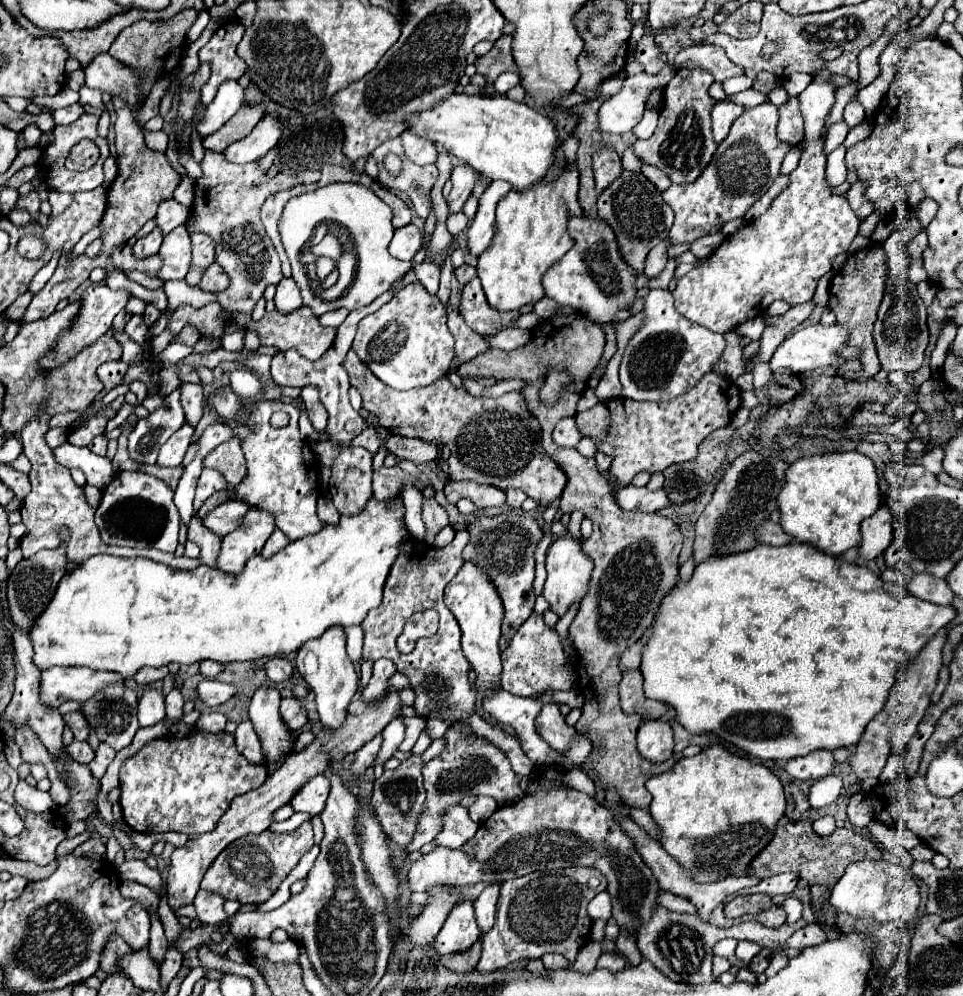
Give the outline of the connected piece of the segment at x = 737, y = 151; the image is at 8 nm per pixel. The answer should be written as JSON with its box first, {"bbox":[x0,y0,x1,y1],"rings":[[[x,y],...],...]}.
{"bbox":[663,101,790,243],"rings":[[[769,101],[747,109],[737,117],[729,135],[719,143],[713,161],[697,181],[689,185],[671,185],[663,191],[663,199],[675,211],[675,221],[669,231],[671,241],[691,243],[697,237],[715,233],[721,223],[743,217],[747,209],[761,199],[761,195],[773,185],[773,179],[777,179],[781,161],[790,150],[783,147],[777,137],[778,120],[778,107]]]}

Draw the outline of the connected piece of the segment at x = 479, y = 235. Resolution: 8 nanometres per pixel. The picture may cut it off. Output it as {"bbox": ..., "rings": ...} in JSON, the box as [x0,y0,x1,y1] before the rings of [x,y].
{"bbox":[467,181,511,255],"rings":[[[493,181],[479,197],[479,209],[477,209],[477,215],[467,233],[467,237],[469,237],[467,249],[473,255],[479,255],[491,243],[493,233],[495,233],[495,205],[509,191],[511,191],[511,185],[507,181]]]}

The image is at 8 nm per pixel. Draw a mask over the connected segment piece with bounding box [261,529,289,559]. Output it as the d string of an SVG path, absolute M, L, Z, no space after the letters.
M275 529L273 535L269 537L269 541L265 543L265 547L263 547L263 551L261 551L261 557L265 557L265 559L273 557L273 555L275 555L277 551L281 551L287 543L289 543L289 539L285 537L285 533L281 533L279 529Z

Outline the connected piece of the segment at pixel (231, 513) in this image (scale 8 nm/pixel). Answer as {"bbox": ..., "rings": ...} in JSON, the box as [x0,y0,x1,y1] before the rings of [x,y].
{"bbox":[203,499,253,535],"rings":[[[237,499],[225,501],[225,505],[219,505],[203,519],[203,525],[217,535],[231,533],[233,529],[237,529],[237,525],[241,525],[241,517],[245,517],[249,509],[253,507],[247,505],[245,501],[237,501]]]}

